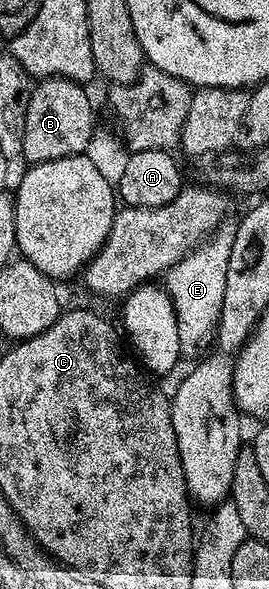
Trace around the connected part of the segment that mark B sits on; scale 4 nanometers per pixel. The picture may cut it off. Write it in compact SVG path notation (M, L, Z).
M46 78L33 87L33 95L27 104L27 124L23 124L23 152L21 158L29 164L63 160L84 155L95 129L93 123L93 102L86 87L70 78Z

